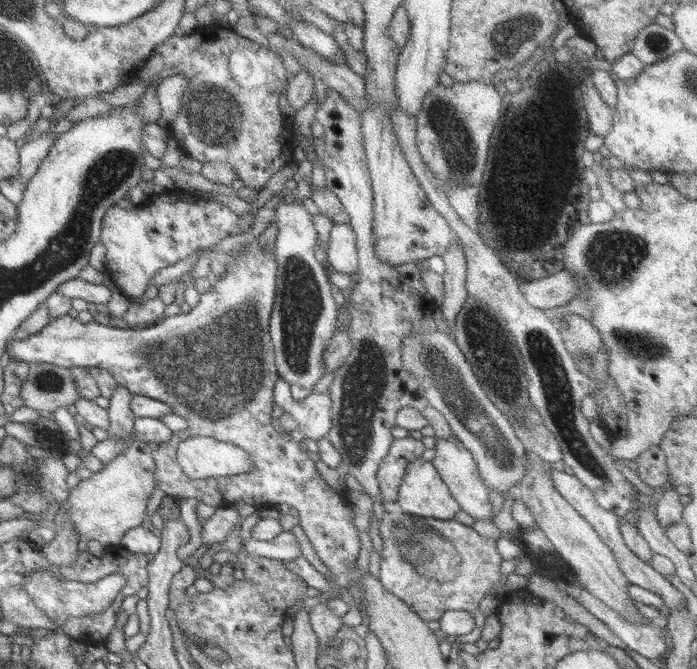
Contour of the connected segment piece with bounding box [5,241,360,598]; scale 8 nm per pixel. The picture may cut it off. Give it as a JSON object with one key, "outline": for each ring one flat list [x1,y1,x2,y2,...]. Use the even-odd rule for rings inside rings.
{"outline":[[256,241,245,242,240,246,239,259,233,265,227,265,223,275,211,278,208,291,199,295,197,304,183,314,164,317,155,325,136,328,111,328,109,325,97,324,95,321,82,323,77,317,70,315,53,317,45,327,37,333,31,333,21,340,11,340,5,347,9,361,53,364,59,368,99,368,107,371,115,379,118,386,127,388,133,395,146,396,159,400,185,420,185,429,170,435,163,444,159,444,150,452,153,460,154,484,164,495,173,499,186,500,195,498,199,503,217,508,223,502,243,503,257,509,261,504,275,507,285,504,289,509,297,511,298,525,301,527,315,556,325,568,325,580,333,592,320,593,324,598,335,598,337,594,349,588,358,580,355,565,359,552,359,538,353,523,353,512,336,494,319,478,314,463,308,459,306,451,296,444,289,432,277,432,271,426,270,413,273,404,273,384,277,378,273,342,269,338,269,315,275,297,276,264,271,250,261,248],[191,436,203,436,225,442,245,452,252,461,249,473,234,477,218,477,207,479,188,479,184,477,176,462,177,442]]}

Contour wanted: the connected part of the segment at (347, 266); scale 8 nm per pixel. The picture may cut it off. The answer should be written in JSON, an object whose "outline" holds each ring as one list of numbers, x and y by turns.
{"outline":[[334,224,326,242,325,267,328,272,352,275,357,270,355,234,349,224]]}

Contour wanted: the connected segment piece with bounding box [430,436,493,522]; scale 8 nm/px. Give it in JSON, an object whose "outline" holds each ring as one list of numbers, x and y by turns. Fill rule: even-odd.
{"outline":[[451,436,448,440,437,439,435,442,434,456,430,461,435,473,445,484,449,495,458,505,458,510,465,512,474,522,491,521,493,514,488,500,488,489,477,473,476,465,471,454]]}

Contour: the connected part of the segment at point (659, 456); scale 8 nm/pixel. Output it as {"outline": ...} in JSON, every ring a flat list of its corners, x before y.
{"outline":[[658,446,649,448,634,460,637,465,637,475,643,484,649,488,664,487,668,481,668,473,663,452]]}

